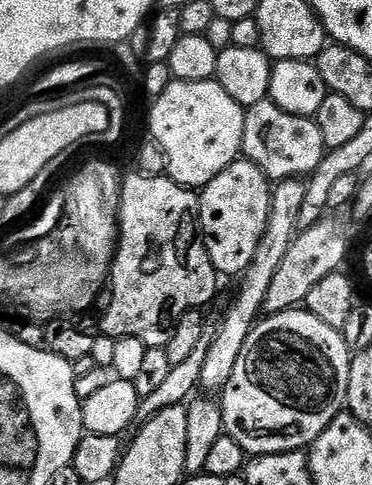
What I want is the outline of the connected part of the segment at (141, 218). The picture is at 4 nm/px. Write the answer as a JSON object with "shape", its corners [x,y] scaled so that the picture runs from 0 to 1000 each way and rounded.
{"shape":[[[358,357],[360,361],[336,363],[328,369],[328,431],[323,437],[323,491],[317,497],[317,515],[306,520],[306,540],[296,553],[290,569],[290,608],[296,600],[296,627],[285,633],[285,643],[274,649],[274,682],[288,691],[296,703],[331,699],[333,695],[366,695],[387,703],[395,715],[444,715],[462,695],[468,672],[478,668],[478,658],[497,641],[551,635],[551,625],[565,625],[575,616],[575,606],[586,600],[586,581],[591,569],[575,557],[570,538],[559,530],[559,513],[543,503],[538,482],[538,462],[532,456],[535,404],[513,388],[489,386],[473,373],[462,373],[446,361],[384,361]]]}

